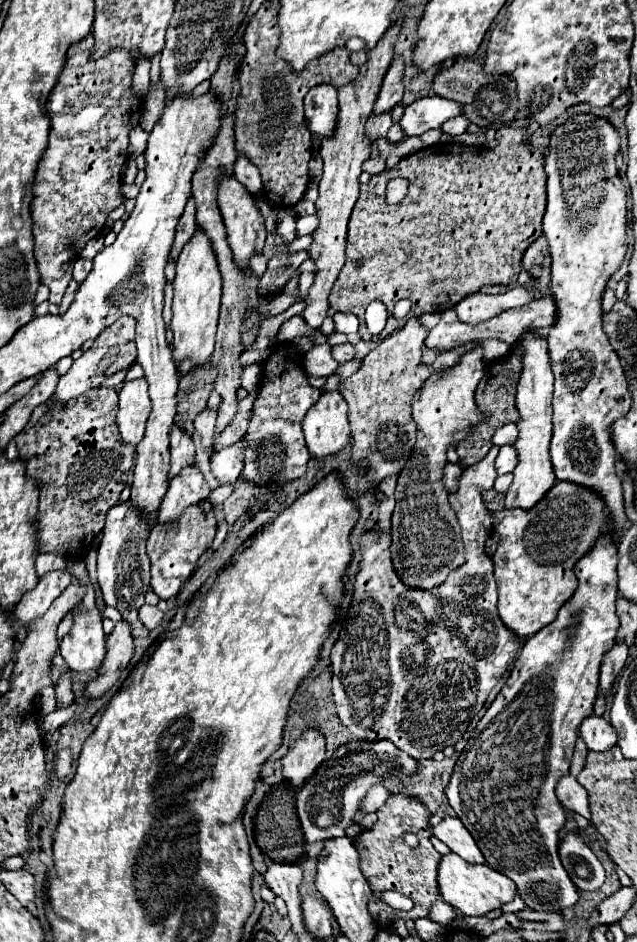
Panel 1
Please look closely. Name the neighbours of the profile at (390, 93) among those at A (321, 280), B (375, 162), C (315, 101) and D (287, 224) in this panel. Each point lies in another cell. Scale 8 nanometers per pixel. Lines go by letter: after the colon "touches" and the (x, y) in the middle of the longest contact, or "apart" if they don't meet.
A: touches (382, 83)
B: apart
C: apart
D: apart

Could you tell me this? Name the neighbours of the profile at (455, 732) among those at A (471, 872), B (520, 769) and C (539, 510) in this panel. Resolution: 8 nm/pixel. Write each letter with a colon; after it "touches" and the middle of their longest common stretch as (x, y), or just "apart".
A: apart
B: touches (517, 654)
C: touches (496, 603)

